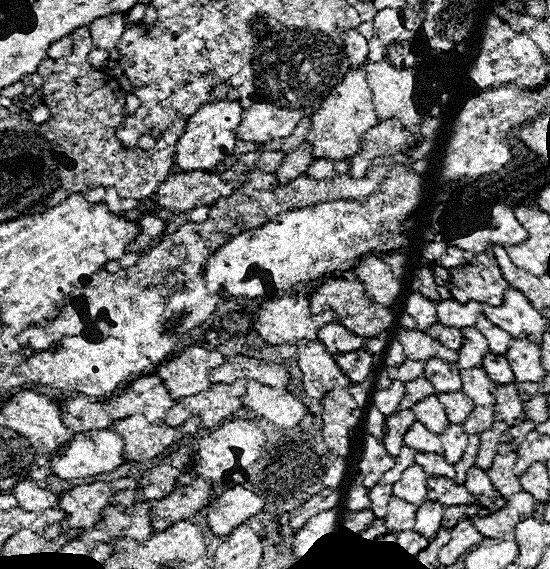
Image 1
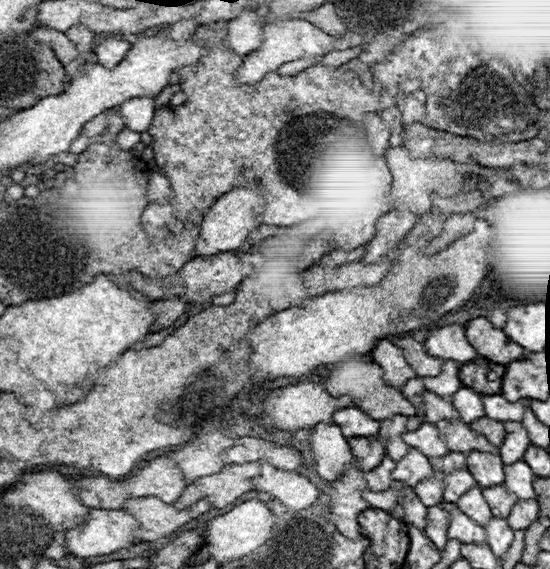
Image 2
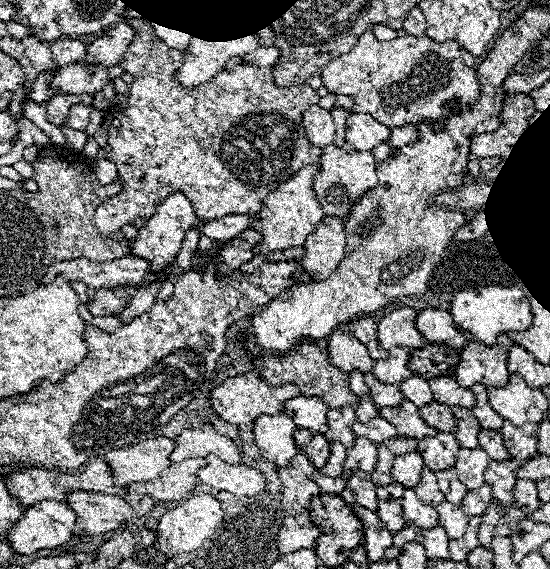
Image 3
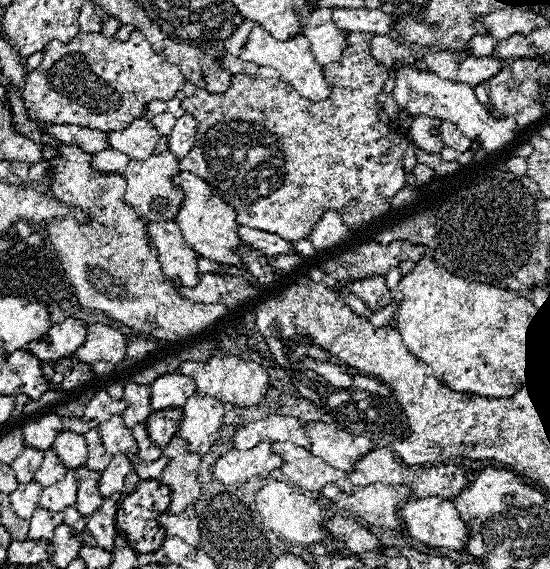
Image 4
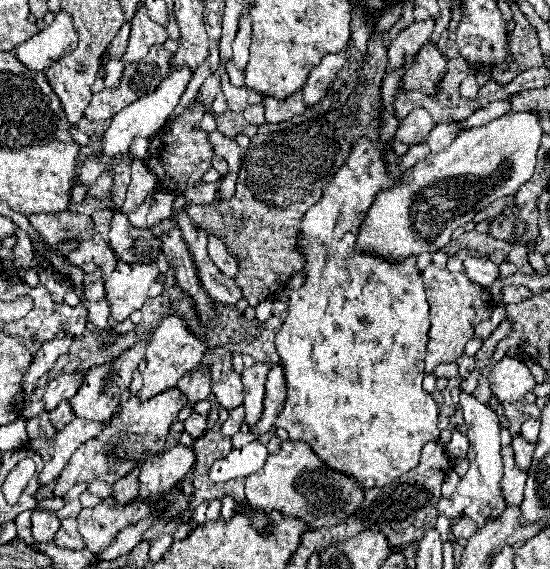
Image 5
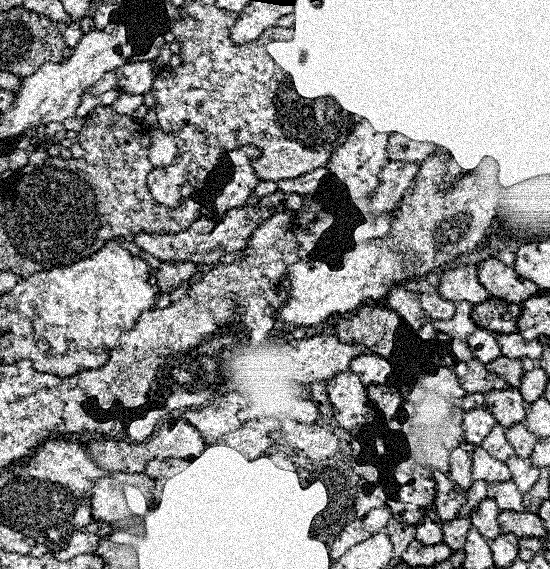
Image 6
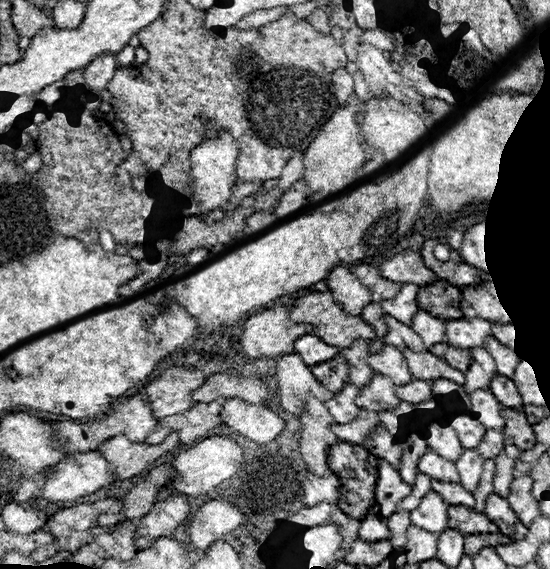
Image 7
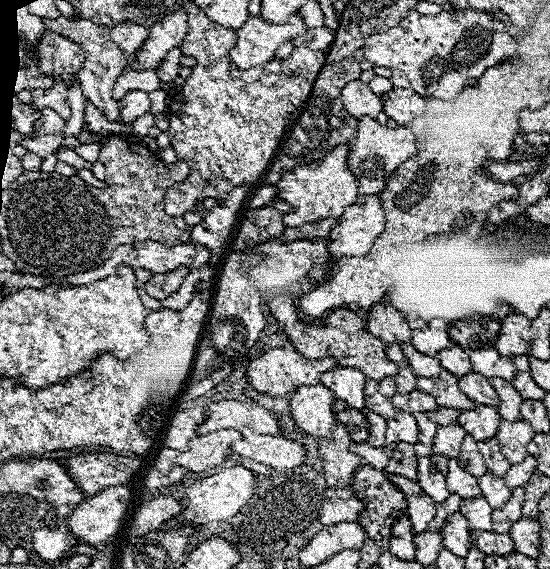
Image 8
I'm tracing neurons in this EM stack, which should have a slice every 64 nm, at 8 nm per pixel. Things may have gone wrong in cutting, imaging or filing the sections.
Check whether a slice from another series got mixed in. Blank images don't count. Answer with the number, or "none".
5

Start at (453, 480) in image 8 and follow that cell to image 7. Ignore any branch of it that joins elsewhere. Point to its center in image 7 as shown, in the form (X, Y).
(431, 464)

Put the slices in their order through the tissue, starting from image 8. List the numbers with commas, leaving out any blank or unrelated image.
8, 3, 4, 6, 2, 1, 7

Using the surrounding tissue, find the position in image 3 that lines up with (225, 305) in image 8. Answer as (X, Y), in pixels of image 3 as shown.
(187, 334)

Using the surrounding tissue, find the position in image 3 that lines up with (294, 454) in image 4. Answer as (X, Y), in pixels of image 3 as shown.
(188, 466)

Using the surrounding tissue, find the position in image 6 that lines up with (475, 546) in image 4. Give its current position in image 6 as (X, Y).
(78, 519)

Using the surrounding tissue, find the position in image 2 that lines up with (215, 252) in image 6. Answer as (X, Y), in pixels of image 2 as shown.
(204, 295)

